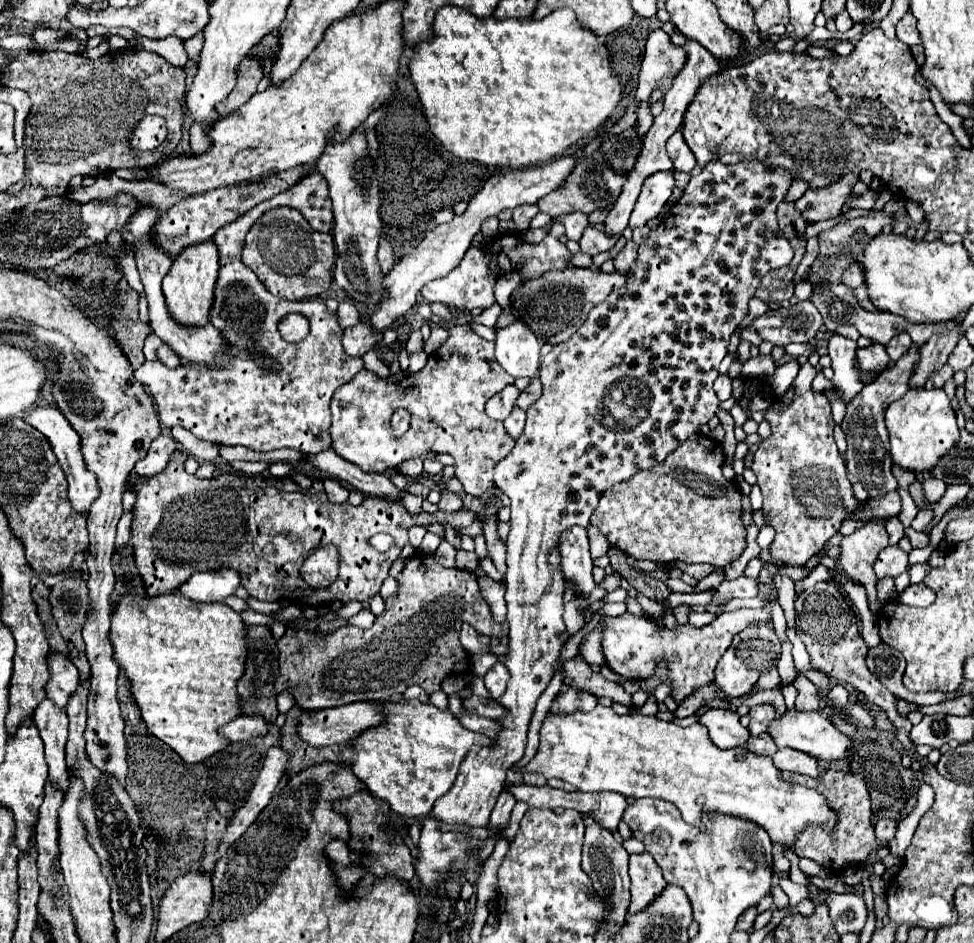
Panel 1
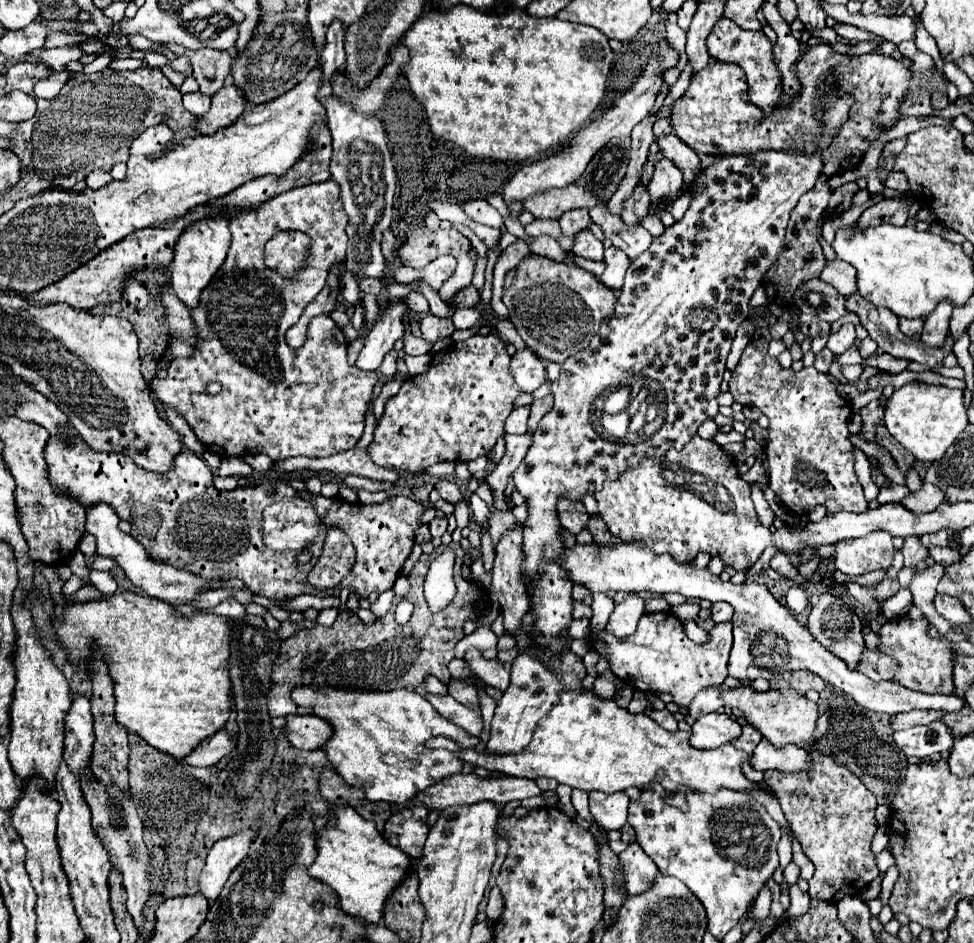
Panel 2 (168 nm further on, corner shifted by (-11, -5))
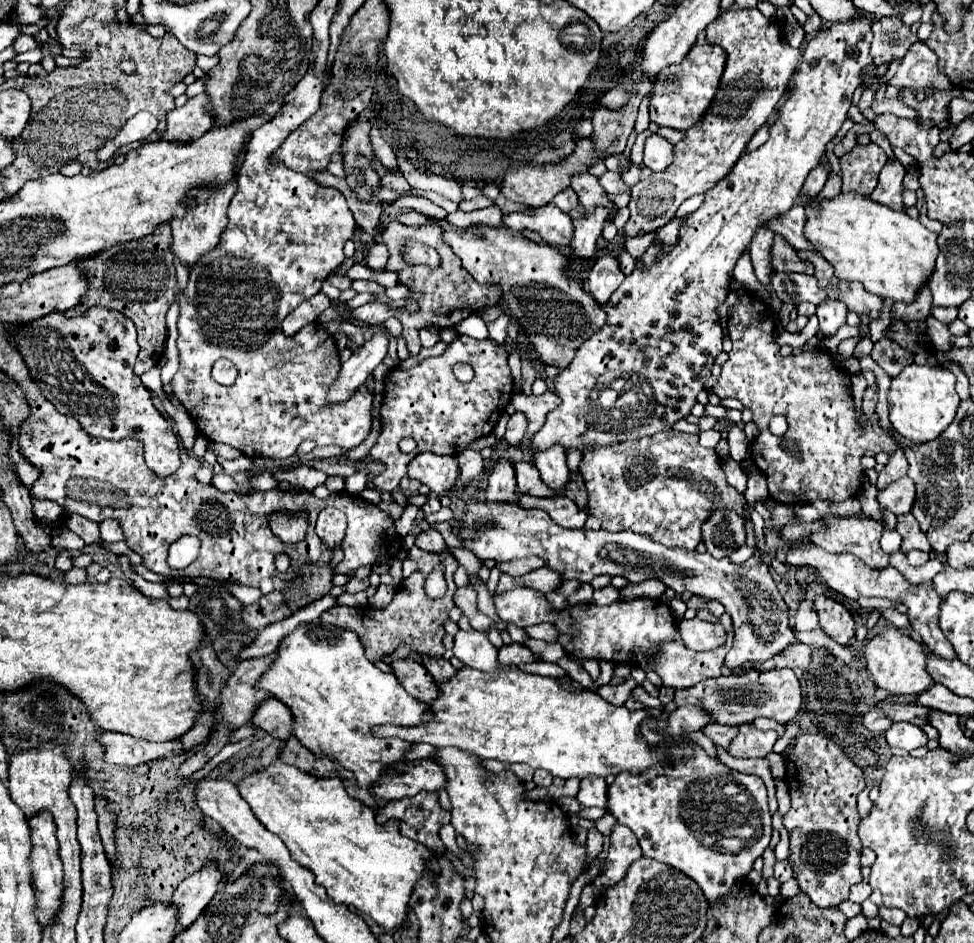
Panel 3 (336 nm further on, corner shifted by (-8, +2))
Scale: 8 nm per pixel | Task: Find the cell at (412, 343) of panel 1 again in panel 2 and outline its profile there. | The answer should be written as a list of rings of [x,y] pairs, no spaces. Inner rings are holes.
[[[430,313],[420,321],[420,327],[422,327],[422,339],[430,343],[434,343],[440,335],[448,335],[448,331],[454,331],[452,319],[440,319]]]

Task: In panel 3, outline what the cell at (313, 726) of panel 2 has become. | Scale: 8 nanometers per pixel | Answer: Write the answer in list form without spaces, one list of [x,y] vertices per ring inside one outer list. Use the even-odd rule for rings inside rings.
[[[267,698],[267,700],[263,700],[263,702],[257,706],[257,710],[255,710],[251,722],[253,722],[257,728],[261,728],[261,730],[265,730],[267,734],[271,734],[273,738],[285,740],[285,738],[291,736],[293,716],[291,716],[291,712],[287,710],[287,706],[283,706],[279,700]]]

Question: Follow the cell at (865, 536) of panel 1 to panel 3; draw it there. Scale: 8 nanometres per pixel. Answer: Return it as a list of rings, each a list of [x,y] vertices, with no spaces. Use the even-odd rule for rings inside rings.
[[[827,516],[825,528],[813,532],[809,540],[815,546],[825,548],[827,552],[849,552],[861,558],[867,566],[883,569],[889,566],[889,554],[885,554],[879,546],[883,526],[869,518],[841,518]]]

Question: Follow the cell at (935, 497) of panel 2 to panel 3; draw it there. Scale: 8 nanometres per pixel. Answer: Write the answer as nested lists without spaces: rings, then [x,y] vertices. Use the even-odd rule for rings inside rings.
[[[903,476],[897,482],[891,482],[889,486],[877,492],[879,506],[891,510],[893,514],[909,512],[913,506],[913,500],[915,500],[915,486],[909,476]]]

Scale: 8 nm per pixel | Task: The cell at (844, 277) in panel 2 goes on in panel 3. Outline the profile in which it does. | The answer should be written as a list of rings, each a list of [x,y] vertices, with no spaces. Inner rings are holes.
[[[797,202],[791,210],[781,214],[781,218],[773,218],[773,222],[769,222],[769,230],[773,234],[781,234],[783,238],[787,238],[791,246],[795,248],[805,246],[809,250],[815,250],[815,246],[803,236],[803,226],[805,226],[805,210],[801,202]]]

